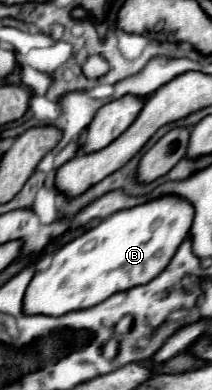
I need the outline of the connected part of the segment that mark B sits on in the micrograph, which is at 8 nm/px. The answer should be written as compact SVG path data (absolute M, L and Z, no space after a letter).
M162 197L162 199L150 201L150 203L126 209L126 211L118 211L118 213L102 219L100 223L92 225L82 235L78 235L78 237L70 239L66 245L58 247L56 253L52 255L50 267L46 271L38 271L34 275L34 279L30 281L26 295L24 295L24 313L30 313L30 315L44 313L44 315L60 317L70 311L94 307L114 293L120 293L130 287L152 281L170 263L178 245L188 235L192 217L194 217L194 209L188 201L178 199L178 197Z

